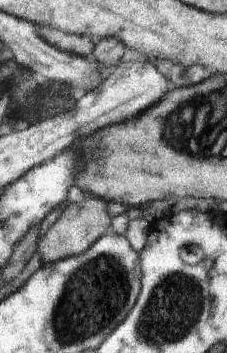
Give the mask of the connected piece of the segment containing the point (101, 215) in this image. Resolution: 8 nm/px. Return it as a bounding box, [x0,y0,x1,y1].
[37,195,111,264]

